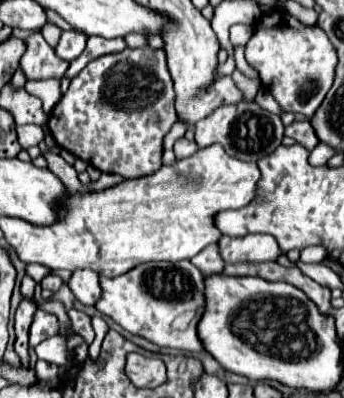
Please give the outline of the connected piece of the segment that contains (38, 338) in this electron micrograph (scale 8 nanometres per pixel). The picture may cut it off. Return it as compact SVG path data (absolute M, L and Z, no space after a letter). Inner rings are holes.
M37 309L34 321L30 325L30 347L36 347L48 337L59 333L59 321L57 317L42 309Z

